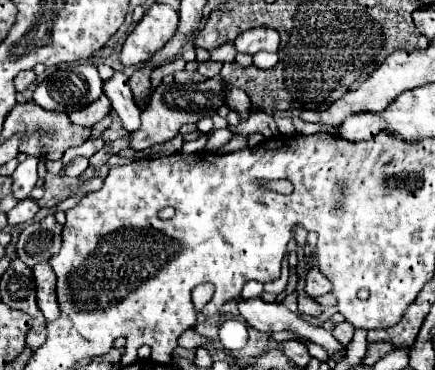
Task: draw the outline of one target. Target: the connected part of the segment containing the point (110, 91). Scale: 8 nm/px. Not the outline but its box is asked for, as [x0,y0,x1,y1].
[103,71,141,131]

